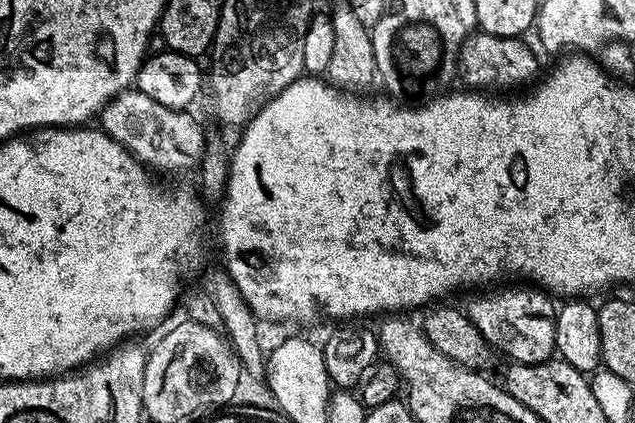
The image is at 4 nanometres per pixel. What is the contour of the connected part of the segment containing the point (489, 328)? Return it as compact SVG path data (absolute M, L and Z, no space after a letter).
M514 285L503 286L506 287L503 291L494 292L494 289L490 289L485 293L475 294L478 295L475 299L464 304L464 312L494 351L503 351L507 360L516 363L543 363L555 354L555 300L534 285L510 286Z

